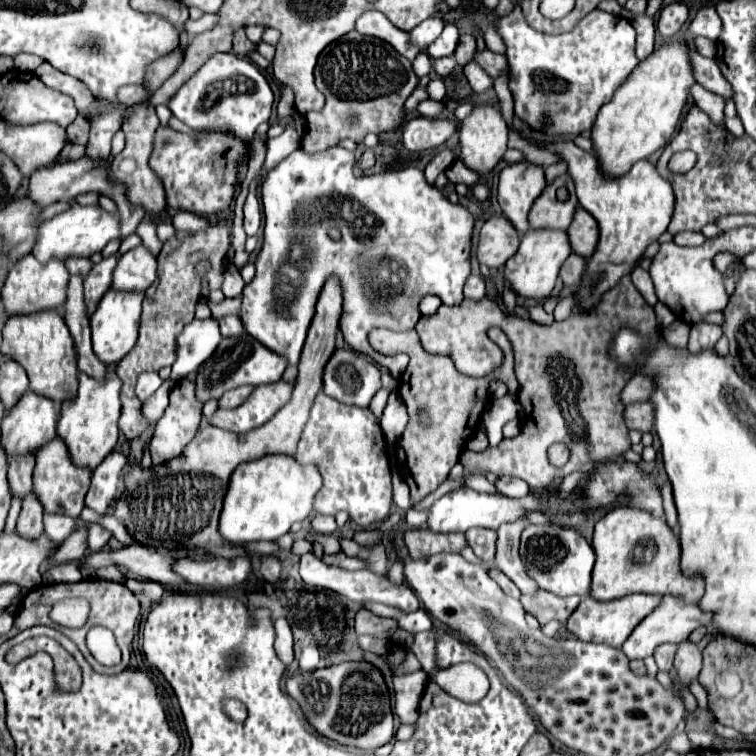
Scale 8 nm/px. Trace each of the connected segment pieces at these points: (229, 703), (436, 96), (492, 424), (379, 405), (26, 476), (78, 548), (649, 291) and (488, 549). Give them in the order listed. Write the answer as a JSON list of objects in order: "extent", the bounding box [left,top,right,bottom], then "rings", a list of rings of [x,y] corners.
[{"extent":[223,699,248,722],"rings":[[[229,699],[223,702],[223,712],[225,712],[231,720],[235,720],[235,722],[243,722],[248,715],[245,705],[235,699]]]},{"extent":[427,78,445,100],"rings":[[[433,78],[429,82],[429,86],[427,86],[427,92],[429,92],[429,96],[433,100],[443,100],[445,98],[445,84],[443,84],[443,80],[441,78]]]},{"extent":[483,394,521,446],"rings":[[[505,394],[503,398],[489,402],[489,406],[485,408],[483,422],[487,426],[487,436],[489,436],[491,446],[497,446],[503,440],[501,428],[509,420],[515,420],[519,416],[519,410],[521,410],[521,406],[519,406],[515,394]]]},{"extent":[369,388,389,418],"rings":[[[381,388],[379,390],[379,394],[371,400],[371,404],[369,404],[369,410],[377,416],[377,418],[381,418],[381,414],[383,414],[383,408],[385,408],[385,404],[387,404],[387,396],[389,396],[389,392],[385,390],[385,388]]]},{"extent":[7,454,35,500],"rings":[[[29,454],[27,456],[17,456],[17,458],[9,460],[7,482],[9,482],[9,490],[11,490],[13,498],[21,498],[23,500],[23,496],[31,492],[33,466],[35,466],[35,460]]]},{"extent":[53,526,87,564],"rings":[[[81,526],[81,530],[75,530],[59,548],[59,552],[55,554],[53,562],[55,564],[65,564],[65,562],[73,562],[73,560],[81,560],[87,554],[85,550],[85,526]]]},{"extent":[631,266,657,306],"rings":[[[637,266],[633,272],[631,272],[631,280],[633,284],[637,286],[637,290],[643,294],[643,298],[655,306],[657,304],[657,296],[655,296],[655,290],[653,290],[653,282],[651,282],[651,276],[647,270],[643,270],[641,266]]]},{"extent":[465,528,497,562],"rings":[[[473,528],[465,532],[465,540],[467,544],[473,548],[475,556],[483,562],[491,562],[495,556],[495,540],[497,540],[497,532],[495,530],[487,530],[487,528]]]}]

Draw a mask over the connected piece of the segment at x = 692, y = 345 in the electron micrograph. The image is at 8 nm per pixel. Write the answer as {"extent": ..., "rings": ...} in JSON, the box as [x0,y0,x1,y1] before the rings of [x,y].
{"extent":[689,322,723,352],"rings":[[[697,322],[691,324],[691,334],[689,334],[689,352],[703,352],[703,350],[713,350],[717,340],[721,338],[723,330],[717,324],[705,324]]]}

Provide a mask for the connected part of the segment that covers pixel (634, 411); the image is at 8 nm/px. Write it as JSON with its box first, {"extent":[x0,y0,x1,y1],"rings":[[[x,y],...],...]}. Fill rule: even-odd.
{"extent":[625,400,653,432],"rings":[[[649,400],[629,404],[625,408],[625,422],[629,428],[651,432],[653,430],[653,404]]]}

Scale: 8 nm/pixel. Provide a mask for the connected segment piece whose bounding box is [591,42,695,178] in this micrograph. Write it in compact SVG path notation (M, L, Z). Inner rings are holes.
M685 42L665 44L633 70L613 100L599 110L591 130L593 154L597 154L605 176L619 178L627 174L635 162L649 158L671 140L693 84L695 78Z

